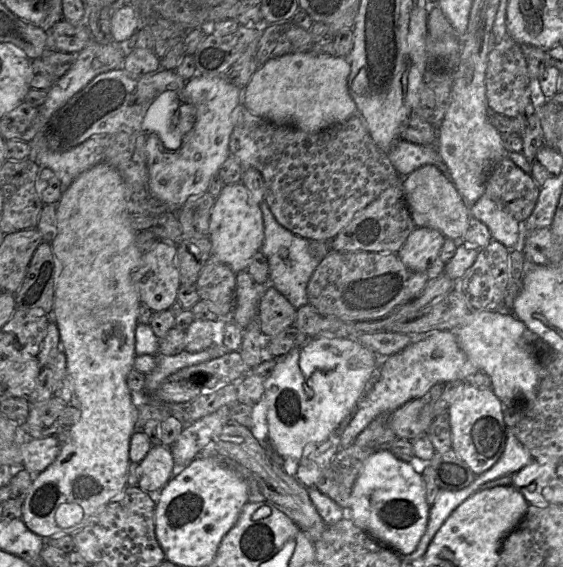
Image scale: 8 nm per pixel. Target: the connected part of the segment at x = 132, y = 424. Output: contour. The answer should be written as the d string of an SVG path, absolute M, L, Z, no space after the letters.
M100 163L93 168L83 172L65 190L56 205L57 234L51 242L51 248L55 258L55 294L52 309L53 321L56 323L61 341L61 350L66 355L67 377L72 386L72 398L67 405L73 405L81 411L79 421L72 426L67 441L62 444L61 450L56 459L42 472L33 476L33 482L22 505L21 518L27 528L33 533L50 539L59 535L74 535L83 529L92 517L99 513L108 503L117 498L127 487L127 472L129 463L129 446L132 434L136 431L138 419L138 407L133 402L133 397L128 388L126 379L129 372L134 369L133 363L135 353L135 330L137 327L137 315L140 307L140 300L136 288L132 282L132 273L139 267L142 253L135 244L134 231L129 223L126 212L126 200L124 196L124 183L112 166Z

